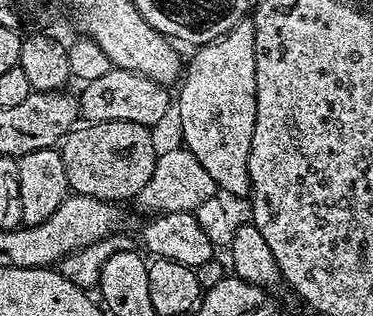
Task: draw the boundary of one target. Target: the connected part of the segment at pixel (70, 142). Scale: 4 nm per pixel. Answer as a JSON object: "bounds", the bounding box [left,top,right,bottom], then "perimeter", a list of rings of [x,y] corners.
{"bounds":[59,122,158,202],"perimeter":[[[138,122],[85,123],[80,127],[64,137],[59,149],[66,166],[69,189],[78,196],[109,202],[131,201],[142,190],[142,186],[150,182],[150,174],[154,174],[158,147],[152,141],[153,129]]]}

